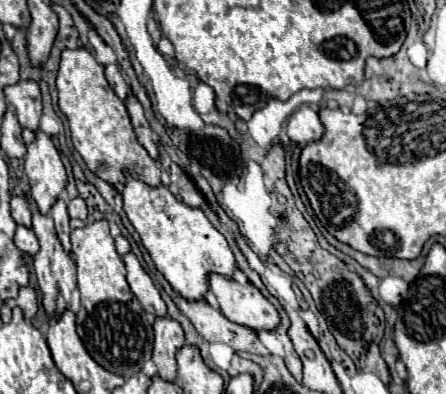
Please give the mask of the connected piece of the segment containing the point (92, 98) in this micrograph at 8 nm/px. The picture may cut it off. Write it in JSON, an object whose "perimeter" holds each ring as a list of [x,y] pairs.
{"perimeter":[[[79,47],[73,51],[69,51],[69,49],[63,51],[61,67],[59,67],[59,75],[57,75],[57,89],[59,89],[59,109],[69,121],[71,143],[77,149],[77,153],[83,157],[83,161],[87,163],[91,173],[95,173],[99,179],[103,179],[111,185],[123,185],[125,183],[123,171],[127,169],[135,179],[147,183],[149,187],[163,185],[161,183],[161,165],[155,159],[151,159],[149,153],[145,151],[145,147],[135,139],[135,131],[131,127],[125,103],[115,95],[115,91],[111,91],[111,85],[107,83],[107,79],[103,75],[103,65],[99,65],[85,47]]]}

